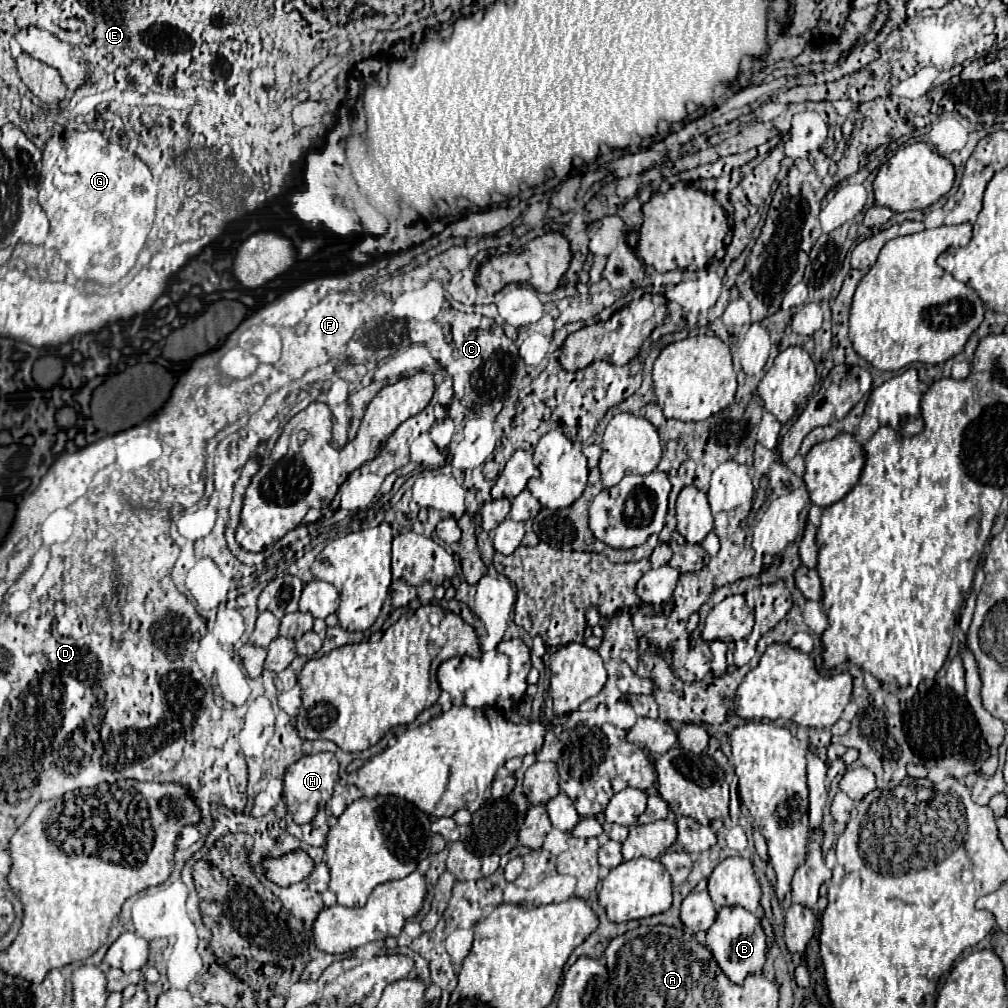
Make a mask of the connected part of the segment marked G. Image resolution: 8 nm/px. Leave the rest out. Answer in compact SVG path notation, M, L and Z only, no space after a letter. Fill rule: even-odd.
M67 130L53 138L43 148L43 182L39 184L39 204L51 222L55 248L67 262L69 270L79 280L95 280L115 284L133 266L151 232L155 218L157 184L147 164L117 142L109 142L99 130Z

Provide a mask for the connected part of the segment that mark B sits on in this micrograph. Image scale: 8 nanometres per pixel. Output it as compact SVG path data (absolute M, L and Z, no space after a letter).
M733 906L733 908L721 910L715 924L709 928L707 948L711 948L719 968L723 968L723 972L729 976L729 980L735 984L741 984L747 974L761 972L761 968L765 964L767 942L765 942L765 932L763 932L759 920L745 908Z

